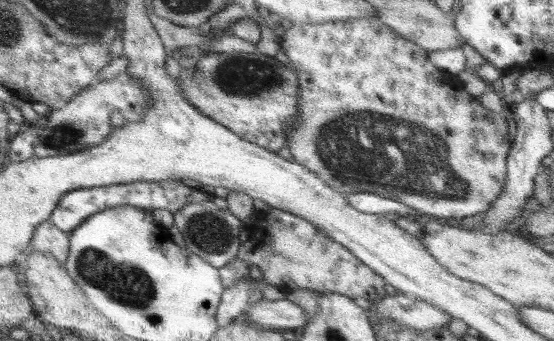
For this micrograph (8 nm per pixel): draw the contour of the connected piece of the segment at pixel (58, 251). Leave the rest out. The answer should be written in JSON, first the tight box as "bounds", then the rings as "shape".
{"bounds":[29,219,69,264],"shape":[[[46,219],[36,227],[29,244],[34,250],[48,252],[60,264],[64,264],[69,251],[69,233],[58,229],[50,219]]]}

